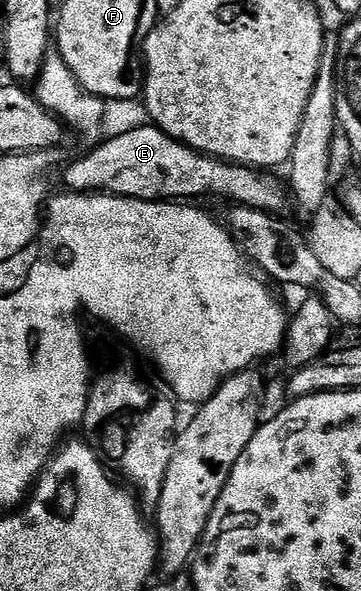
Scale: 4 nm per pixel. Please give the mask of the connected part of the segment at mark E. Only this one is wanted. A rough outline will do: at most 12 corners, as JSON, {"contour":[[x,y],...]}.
{"contour":[[151,123],[101,140],[65,190],[280,211],[268,171],[199,153]]}

